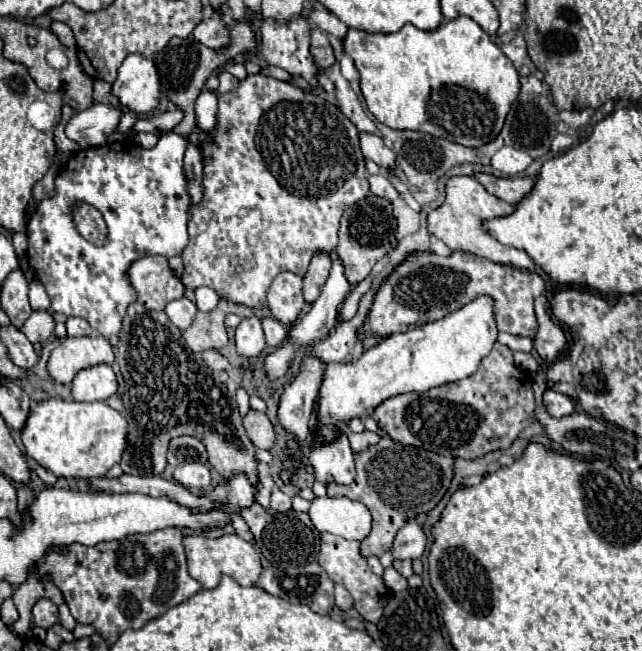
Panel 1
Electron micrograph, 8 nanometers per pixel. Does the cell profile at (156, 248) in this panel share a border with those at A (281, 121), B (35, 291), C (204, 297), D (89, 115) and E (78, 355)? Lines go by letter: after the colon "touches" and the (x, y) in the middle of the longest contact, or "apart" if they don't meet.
A: touches (187, 230)
B: touches (45, 289)
C: apart
D: touches (92, 147)
E: touches (102, 335)

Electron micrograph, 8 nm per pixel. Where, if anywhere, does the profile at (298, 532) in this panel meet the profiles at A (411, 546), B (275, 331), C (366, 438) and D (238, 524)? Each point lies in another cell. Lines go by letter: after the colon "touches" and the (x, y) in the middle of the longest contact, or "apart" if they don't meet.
A: apart
B: apart
C: apart
D: touches (247, 525)

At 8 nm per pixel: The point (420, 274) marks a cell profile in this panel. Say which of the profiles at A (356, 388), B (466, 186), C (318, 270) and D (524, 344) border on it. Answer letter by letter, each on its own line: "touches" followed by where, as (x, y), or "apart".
A: touches (448, 314)
B: touches (493, 260)
C: apart
D: touches (516, 335)

